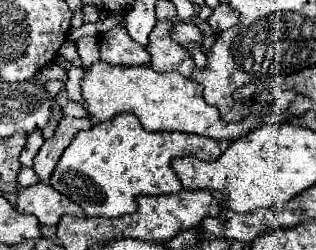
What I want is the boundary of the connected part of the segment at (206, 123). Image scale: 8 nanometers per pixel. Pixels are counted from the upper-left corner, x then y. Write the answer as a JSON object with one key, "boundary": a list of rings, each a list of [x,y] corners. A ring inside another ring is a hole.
{"boundary":[[[96,61],[90,69],[86,69],[82,79],[82,95],[88,113],[98,121],[108,121],[118,113],[132,113],[140,119],[146,131],[186,131],[226,143],[246,137],[252,129],[262,125],[262,119],[268,115],[268,109],[272,109],[272,103],[256,99],[248,117],[244,117],[238,123],[228,123],[218,115],[216,107],[204,101],[202,85],[180,73],[158,73],[146,65],[118,67],[102,61]]]}

